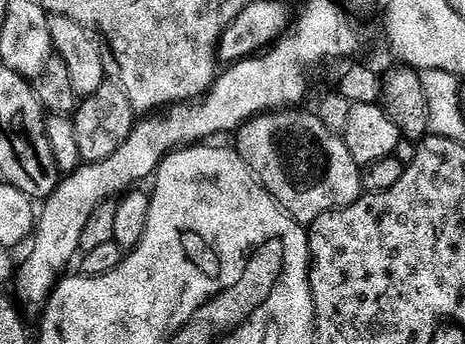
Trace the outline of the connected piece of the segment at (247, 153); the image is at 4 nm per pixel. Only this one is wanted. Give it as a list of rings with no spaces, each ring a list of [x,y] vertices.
[[[294,110],[271,112],[251,118],[237,131],[236,149],[238,155],[248,164],[248,168],[252,168],[259,184],[276,199],[279,208],[293,216],[297,222],[309,224],[328,212],[348,208],[356,199],[362,197],[362,170],[356,160],[352,160],[352,152],[348,152],[345,137],[324,128],[317,113],[296,113],[298,112]]]

